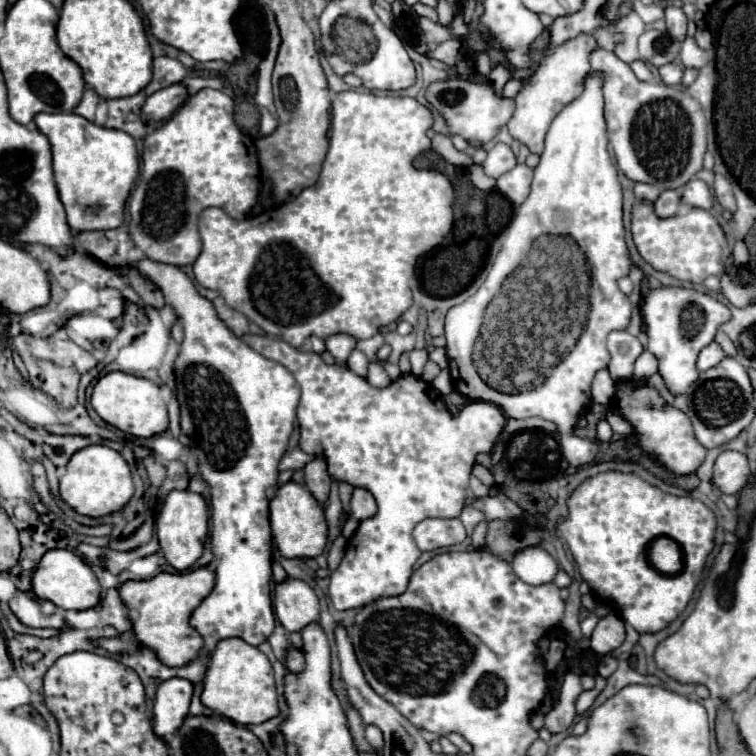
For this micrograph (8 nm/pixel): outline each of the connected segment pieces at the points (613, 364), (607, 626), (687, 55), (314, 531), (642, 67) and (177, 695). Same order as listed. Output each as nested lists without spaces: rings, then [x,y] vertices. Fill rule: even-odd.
[[[626,330],[612,332],[608,336],[608,352],[610,352],[610,364],[608,372],[614,382],[628,382],[632,378],[634,362],[644,352],[640,340]]]
[[[612,612],[612,614],[600,618],[598,626],[594,628],[594,632],[590,636],[590,648],[602,656],[610,654],[624,642],[624,636],[626,636],[624,622]]]
[[[686,38],[686,40],[682,42],[680,62],[682,62],[686,68],[698,68],[698,70],[700,70],[700,68],[706,66],[710,60],[712,60],[712,54],[706,52],[706,50],[702,50],[702,48],[698,48],[696,42],[694,42],[694,38]]]
[[[290,480],[278,488],[274,500],[270,502],[270,526],[276,548],[286,558],[316,558],[326,548],[328,524],[324,518],[324,510],[304,484],[296,484]]]
[[[632,62],[630,68],[632,68],[632,72],[636,74],[638,80],[644,80],[644,82],[650,82],[652,80],[652,72],[648,70],[648,66],[644,62]]]
[[[170,678],[158,686],[152,720],[152,730],[158,738],[178,732],[184,718],[188,716],[190,698],[192,686],[182,678]]]

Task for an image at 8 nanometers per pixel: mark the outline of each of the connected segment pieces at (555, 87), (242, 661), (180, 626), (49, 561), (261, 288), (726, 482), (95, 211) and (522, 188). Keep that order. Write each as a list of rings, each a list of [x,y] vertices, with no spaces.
[[[578,34],[572,40],[566,40],[560,46],[548,46],[546,56],[542,58],[536,72],[524,80],[524,86],[516,94],[516,112],[508,122],[508,132],[514,140],[528,146],[530,152],[540,154],[544,146],[546,130],[550,128],[550,122],[556,118],[556,114],[568,106],[578,94],[582,94],[582,82],[586,80],[586,74],[590,72],[590,50],[594,50],[596,40],[590,34]]]
[[[226,638],[218,642],[210,656],[200,700],[204,706],[236,724],[262,724],[280,712],[270,660],[256,646],[244,642],[242,638]]]
[[[208,566],[186,572],[186,574],[158,574],[142,582],[124,582],[120,586],[120,598],[128,608],[138,610],[138,620],[134,622],[134,634],[140,642],[152,648],[166,666],[186,666],[204,648],[202,636],[190,626],[192,612],[214,588],[214,570]]]
[[[48,550],[32,574],[32,590],[38,598],[50,600],[64,610],[88,610],[100,602],[100,584],[92,568],[70,550]]]
[[[348,90],[340,92],[332,100],[332,134],[330,134],[330,146],[328,154],[322,162],[320,170],[320,180],[314,186],[304,188],[294,200],[284,202],[284,204],[274,207],[271,212],[245,217],[244,220],[234,220],[230,218],[222,208],[206,208],[200,214],[200,236],[202,236],[202,252],[194,262],[194,278],[200,286],[218,290],[226,304],[232,306],[234,310],[242,312],[246,318],[256,322],[266,334],[278,336],[292,346],[302,346],[312,334],[318,338],[328,338],[338,332],[346,332],[354,336],[356,340],[360,338],[372,338],[382,326],[396,322],[412,304],[412,292],[408,286],[408,278],[414,276],[414,264],[416,258],[434,246],[442,242],[442,238],[452,230],[452,202],[454,202],[454,190],[448,178],[436,170],[418,170],[412,166],[412,160],[430,148],[430,138],[426,136],[426,130],[432,126],[432,112],[418,104],[414,98],[400,98],[400,96],[374,96],[370,92],[358,92],[358,90]]]
[[[724,450],[718,454],[714,462],[714,476],[712,482],[722,494],[738,494],[750,476],[748,460],[742,452]]]
[[[40,112],[34,116],[34,124],[50,140],[56,186],[58,186],[60,200],[62,200],[66,216],[68,216],[68,226],[76,232],[118,228],[124,222],[124,206],[126,206],[128,194],[138,178],[138,172],[140,172],[138,150],[136,150],[134,138],[122,130],[110,130],[104,126],[96,126],[94,122],[82,118],[74,112],[58,112],[58,114]]]
[[[518,164],[516,168],[512,168],[510,172],[502,174],[496,180],[496,188],[508,196],[516,206],[522,204],[528,194],[530,194],[530,182],[532,182],[532,168],[528,168],[526,164]]]

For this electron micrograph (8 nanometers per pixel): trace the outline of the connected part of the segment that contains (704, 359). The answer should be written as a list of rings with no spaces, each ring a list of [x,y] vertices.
[[[712,342],[712,344],[708,344],[706,348],[700,350],[700,354],[698,354],[698,362],[696,362],[696,368],[698,368],[700,372],[704,372],[704,370],[708,370],[708,368],[714,368],[724,356],[726,356],[724,350],[722,350],[716,342]]]

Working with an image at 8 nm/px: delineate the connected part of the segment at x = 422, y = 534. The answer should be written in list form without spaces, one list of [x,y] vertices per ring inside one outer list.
[[[426,518],[414,528],[414,540],[420,550],[436,550],[460,544],[466,538],[466,530],[458,518]]]

